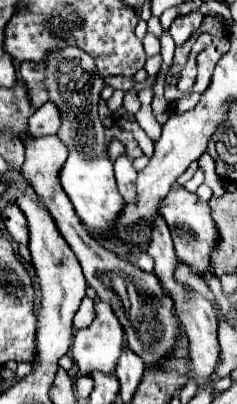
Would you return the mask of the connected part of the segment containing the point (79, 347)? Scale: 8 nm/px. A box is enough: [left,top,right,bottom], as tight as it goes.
[72,300,126,376]

